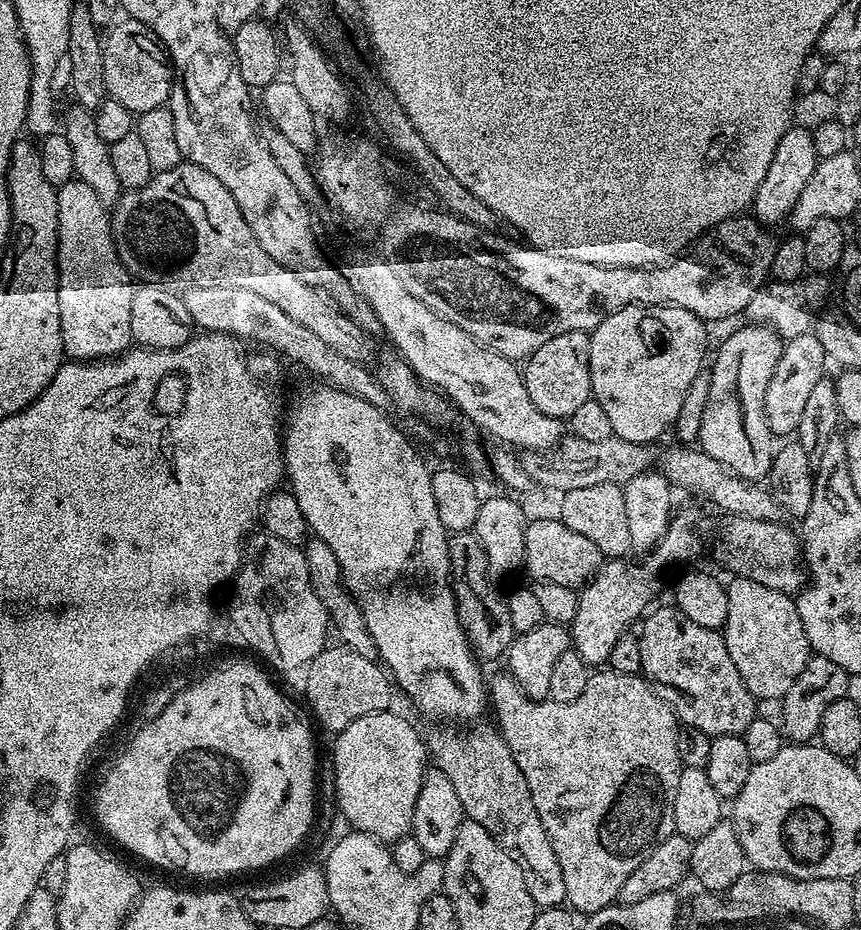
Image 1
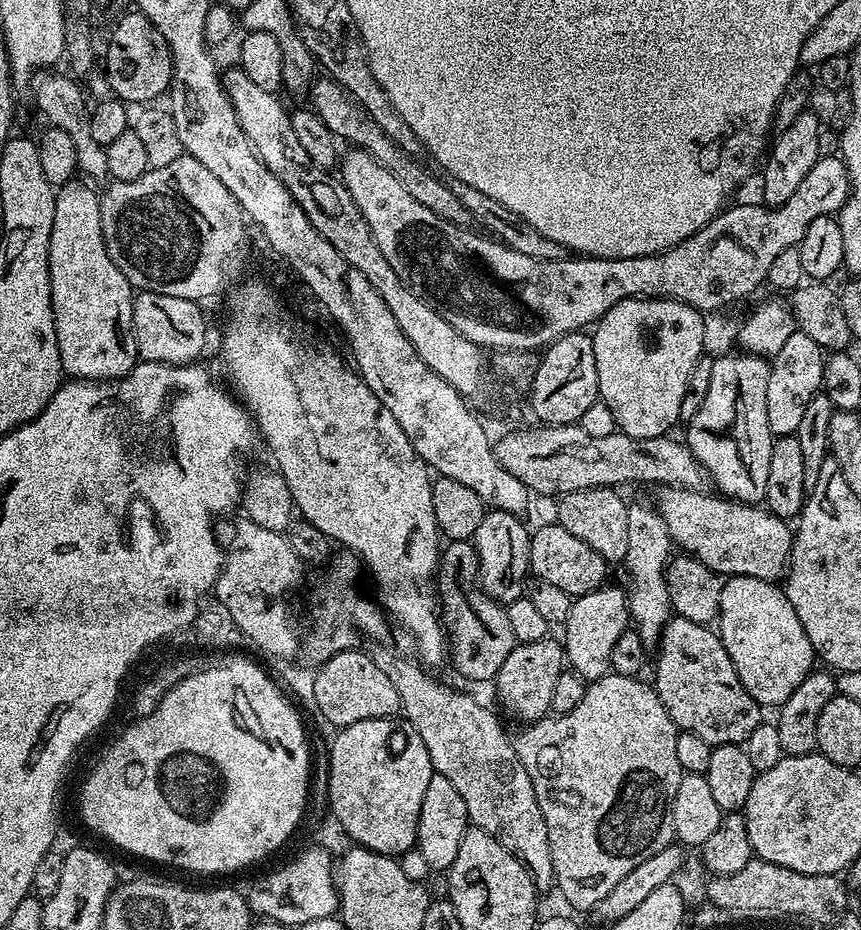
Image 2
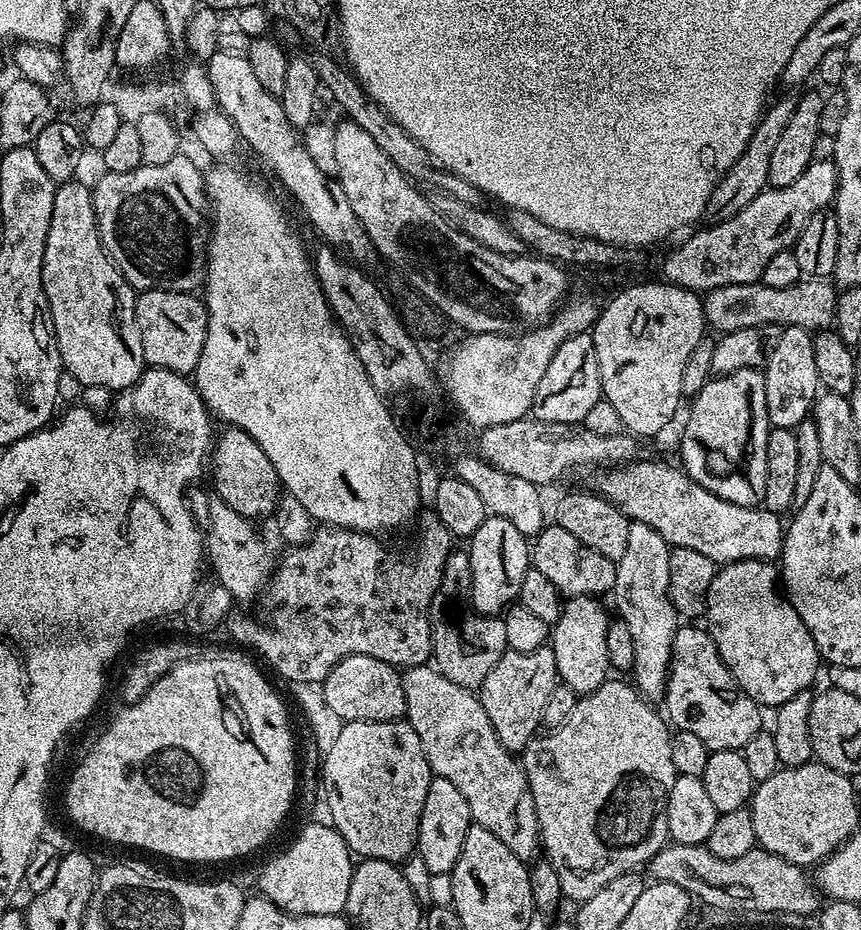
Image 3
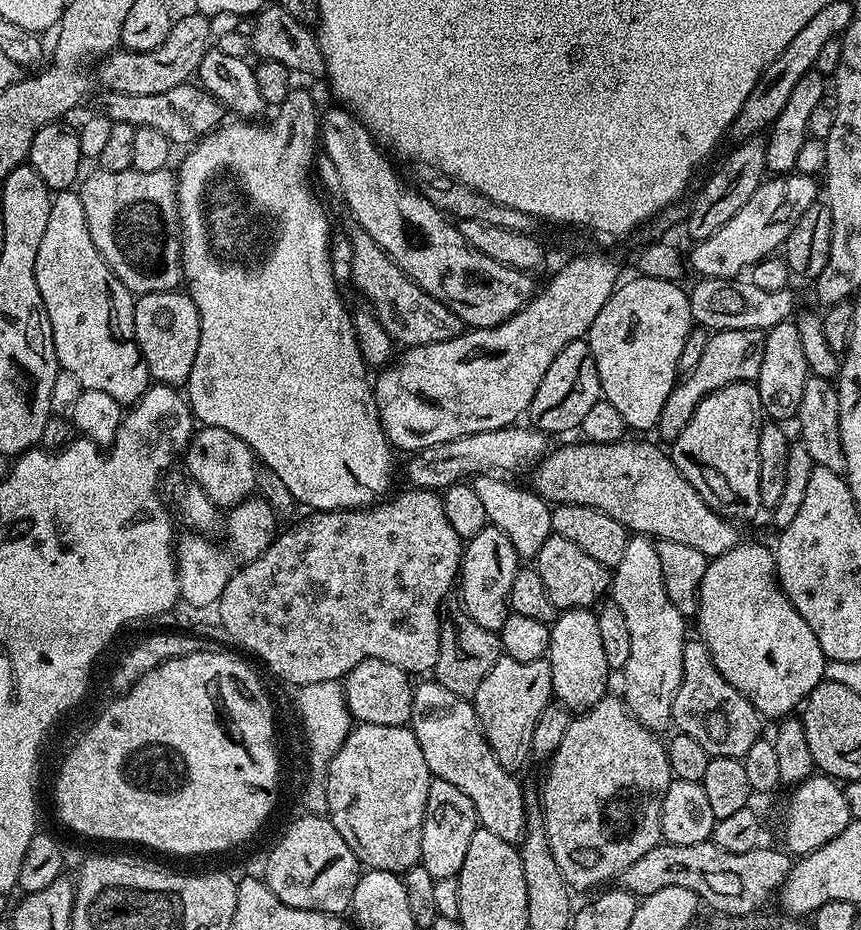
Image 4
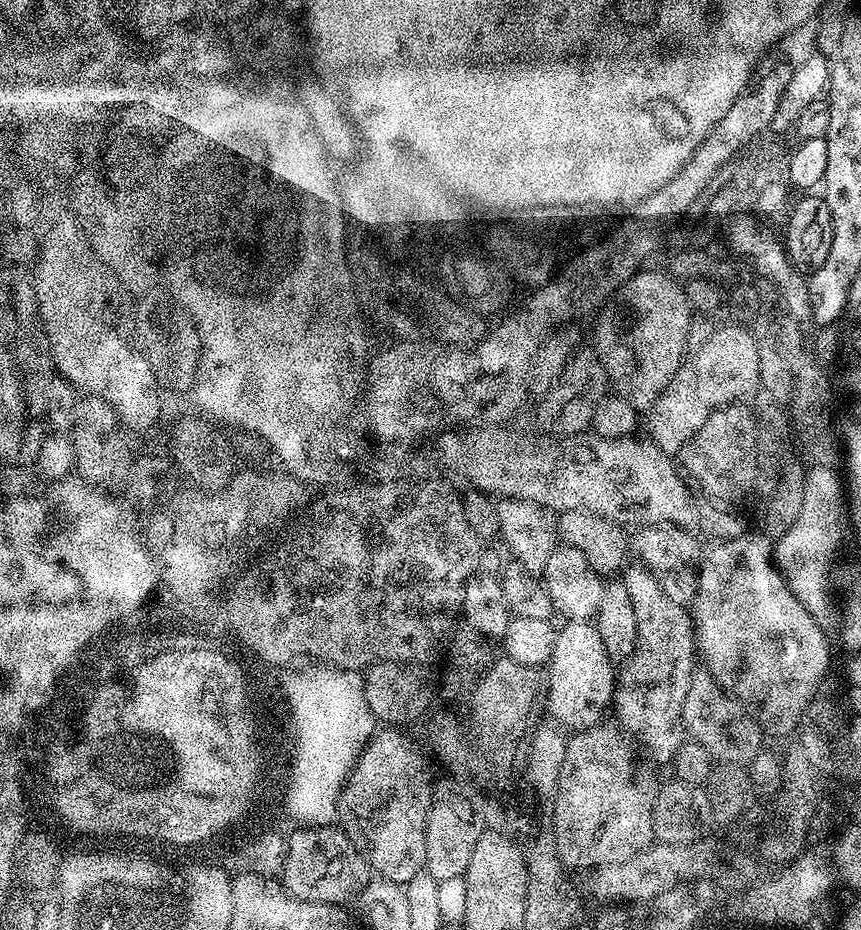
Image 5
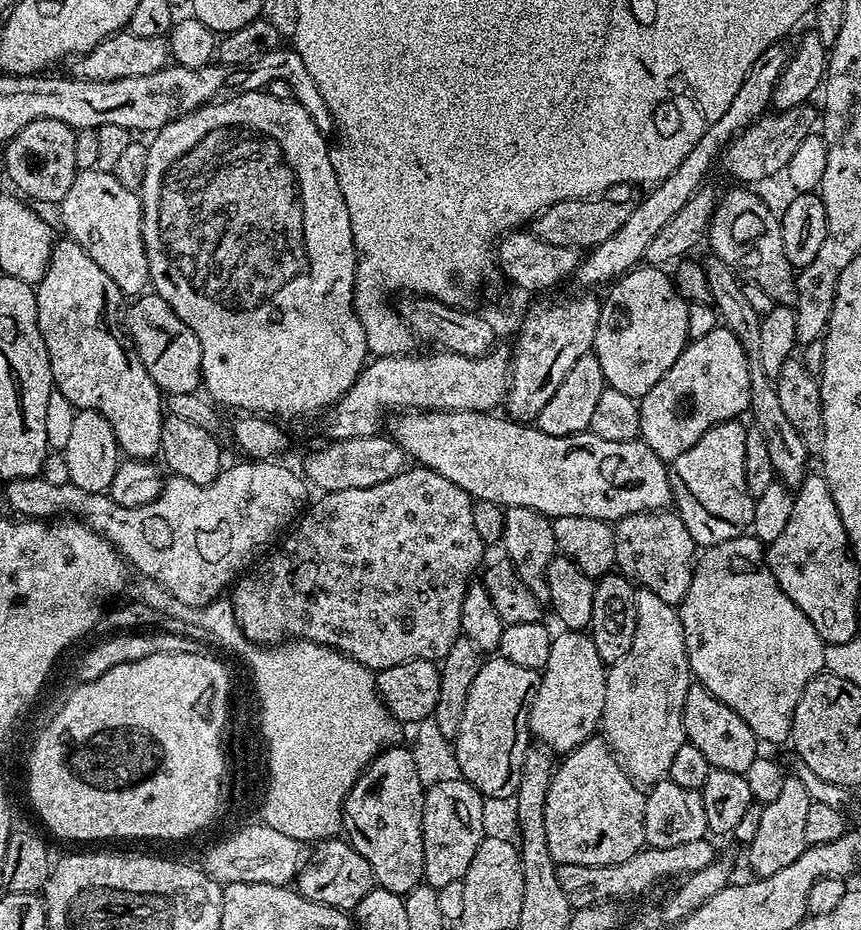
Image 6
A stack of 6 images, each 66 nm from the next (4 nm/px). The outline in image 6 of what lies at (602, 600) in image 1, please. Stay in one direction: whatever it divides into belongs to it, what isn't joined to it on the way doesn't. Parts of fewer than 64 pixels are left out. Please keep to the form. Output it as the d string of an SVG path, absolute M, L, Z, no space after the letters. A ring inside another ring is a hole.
M580 630L557 631L552 637L550 658L546 658L546 666L540 672L536 698L528 708L529 733L556 754L570 753L582 742L593 739L606 706L607 677L608 668L598 658L591 635Z

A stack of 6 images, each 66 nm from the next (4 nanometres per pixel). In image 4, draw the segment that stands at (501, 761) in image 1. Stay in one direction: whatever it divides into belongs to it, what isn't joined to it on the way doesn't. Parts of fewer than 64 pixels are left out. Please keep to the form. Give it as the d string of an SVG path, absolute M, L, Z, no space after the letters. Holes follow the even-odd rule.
M428 678L425 684L417 683L412 689L412 719L410 727L418 738L418 746L422 746L422 758L426 758L426 766L433 777L445 779L446 782L458 786L470 802L474 802L476 819L479 827L490 830L490 834L498 834L506 842L519 845L525 834L525 789L515 780L513 773L498 762L494 750L484 737L484 727L476 713L475 703L471 699L450 694L446 686L437 684L435 679Z

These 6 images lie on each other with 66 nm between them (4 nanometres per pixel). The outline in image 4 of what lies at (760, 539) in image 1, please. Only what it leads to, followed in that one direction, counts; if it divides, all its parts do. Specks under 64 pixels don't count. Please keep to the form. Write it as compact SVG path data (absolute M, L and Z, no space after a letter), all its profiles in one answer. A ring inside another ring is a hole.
M644 438L629 439L618 444L568 444L560 450L553 449L536 467L531 469L531 487L549 505L578 504L584 507L596 508L615 518L629 533L643 534L657 541L673 540L682 542L682 546L690 546L709 558L720 556L726 550L741 543L742 536L733 521L715 512L703 498L682 478L678 466L674 466L671 455L652 444L647 444Z

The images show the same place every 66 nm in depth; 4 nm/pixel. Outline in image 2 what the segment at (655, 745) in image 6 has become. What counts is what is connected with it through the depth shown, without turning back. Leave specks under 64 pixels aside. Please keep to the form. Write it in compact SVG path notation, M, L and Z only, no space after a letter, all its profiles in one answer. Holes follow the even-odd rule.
M651 503L628 504L627 551L622 568L628 571L626 599L631 623L645 646L659 645L660 635L673 615L672 603L668 601L668 583L664 581L666 565L673 555L674 545L666 524Z

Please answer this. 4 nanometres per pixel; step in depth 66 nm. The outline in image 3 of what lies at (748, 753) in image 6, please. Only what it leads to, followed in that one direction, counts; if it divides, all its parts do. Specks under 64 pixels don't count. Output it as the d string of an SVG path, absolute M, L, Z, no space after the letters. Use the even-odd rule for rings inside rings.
M700 626L677 627L676 636L672 640L668 687L662 697L663 711L675 731L694 734L701 742L706 742L709 752L739 752L762 731L761 705L755 704L738 686L718 654L718 646L711 631L707 627L696 627Z

